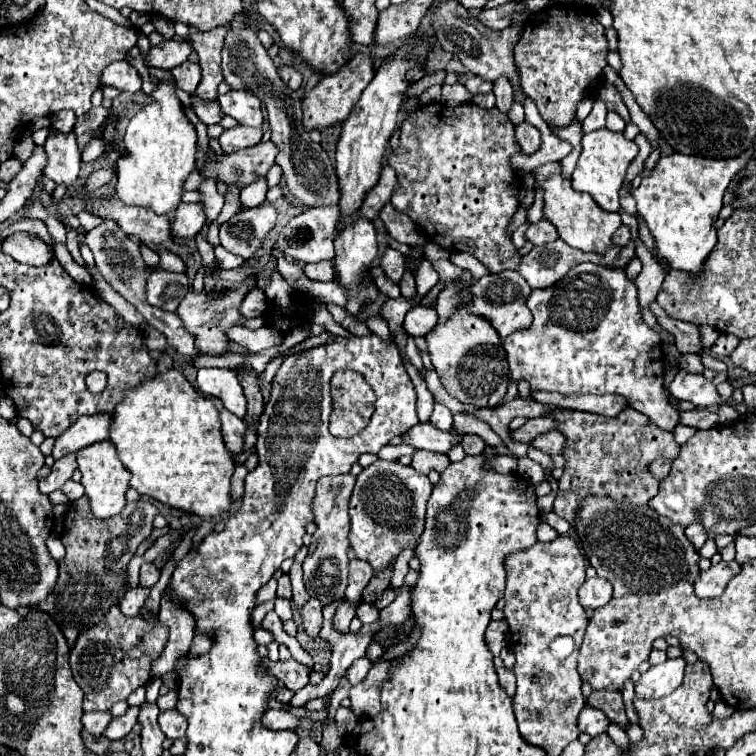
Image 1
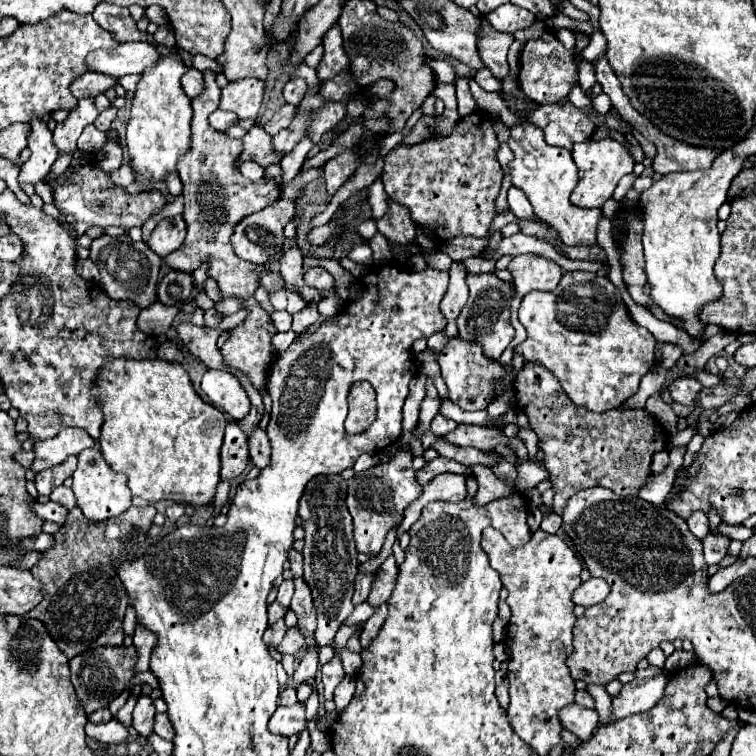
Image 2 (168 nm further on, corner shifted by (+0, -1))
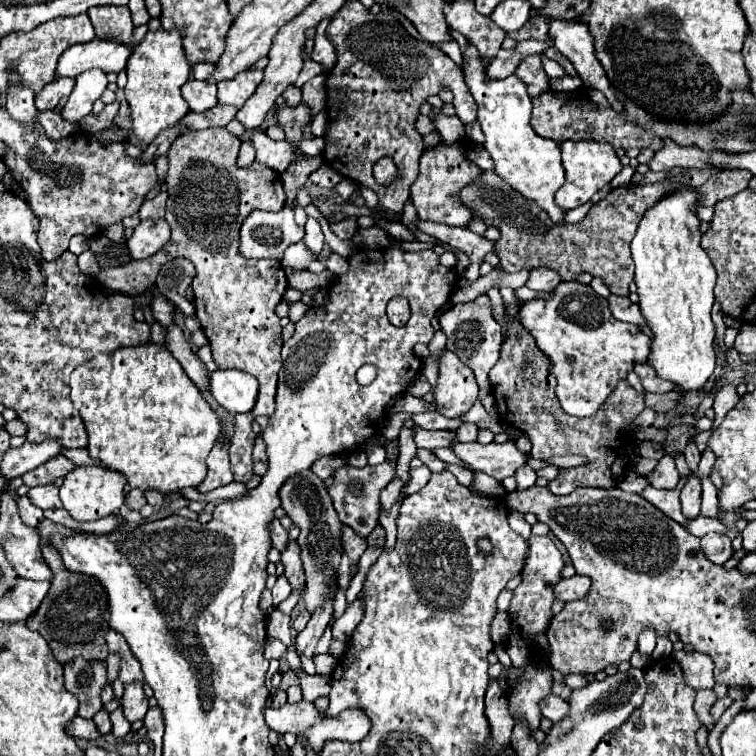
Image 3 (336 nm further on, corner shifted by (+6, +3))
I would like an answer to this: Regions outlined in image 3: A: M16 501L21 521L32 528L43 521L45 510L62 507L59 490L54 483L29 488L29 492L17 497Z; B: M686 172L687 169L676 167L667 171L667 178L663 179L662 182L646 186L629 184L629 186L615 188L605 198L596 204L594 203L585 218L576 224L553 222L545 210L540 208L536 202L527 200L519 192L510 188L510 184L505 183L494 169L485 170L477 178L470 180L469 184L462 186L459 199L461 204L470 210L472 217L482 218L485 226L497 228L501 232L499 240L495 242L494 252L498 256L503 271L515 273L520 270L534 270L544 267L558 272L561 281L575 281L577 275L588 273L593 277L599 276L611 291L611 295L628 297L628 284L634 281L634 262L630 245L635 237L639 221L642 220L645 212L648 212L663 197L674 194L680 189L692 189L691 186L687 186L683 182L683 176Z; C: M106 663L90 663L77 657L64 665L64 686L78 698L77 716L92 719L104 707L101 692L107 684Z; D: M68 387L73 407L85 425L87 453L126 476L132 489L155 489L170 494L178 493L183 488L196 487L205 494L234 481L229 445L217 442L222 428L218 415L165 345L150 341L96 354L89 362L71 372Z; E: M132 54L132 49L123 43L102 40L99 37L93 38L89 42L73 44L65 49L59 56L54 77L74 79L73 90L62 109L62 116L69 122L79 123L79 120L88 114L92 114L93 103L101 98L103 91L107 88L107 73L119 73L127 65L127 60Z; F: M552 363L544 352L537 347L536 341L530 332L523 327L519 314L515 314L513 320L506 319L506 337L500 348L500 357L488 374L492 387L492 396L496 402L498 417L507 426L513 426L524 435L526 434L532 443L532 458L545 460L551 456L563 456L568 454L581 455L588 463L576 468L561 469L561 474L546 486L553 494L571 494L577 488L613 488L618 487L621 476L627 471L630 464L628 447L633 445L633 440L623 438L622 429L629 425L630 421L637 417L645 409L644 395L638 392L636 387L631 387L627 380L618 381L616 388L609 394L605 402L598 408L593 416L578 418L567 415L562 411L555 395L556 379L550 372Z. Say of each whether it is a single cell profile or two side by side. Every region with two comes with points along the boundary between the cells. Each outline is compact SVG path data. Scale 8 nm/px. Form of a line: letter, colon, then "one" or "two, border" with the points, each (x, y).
A: two, border (26, 494), (29, 501), (43, 511)
B: one
C: one
D: two, border (216, 441), (205, 460), (206, 472), (204, 477), (196, 487)
E: two, border (106, 73), (98, 68), (86, 69), (74, 79)
F: one

